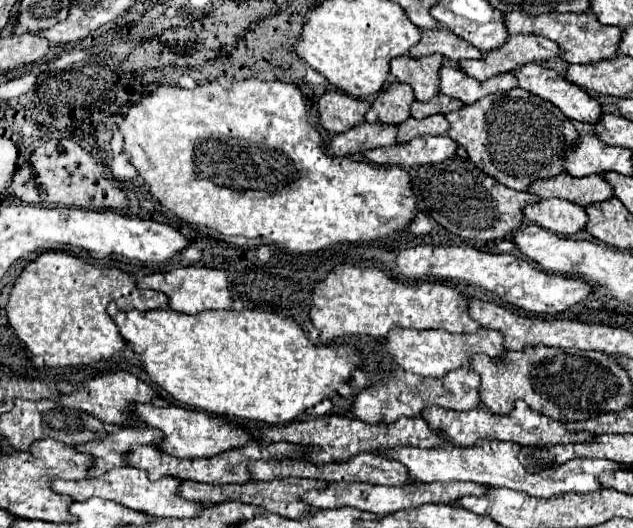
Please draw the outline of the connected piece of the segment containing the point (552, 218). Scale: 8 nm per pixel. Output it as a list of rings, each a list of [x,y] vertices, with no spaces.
[[[540,200],[534,206],[526,206],[524,216],[530,222],[562,236],[572,236],[584,230],[588,222],[586,210],[570,200]]]

